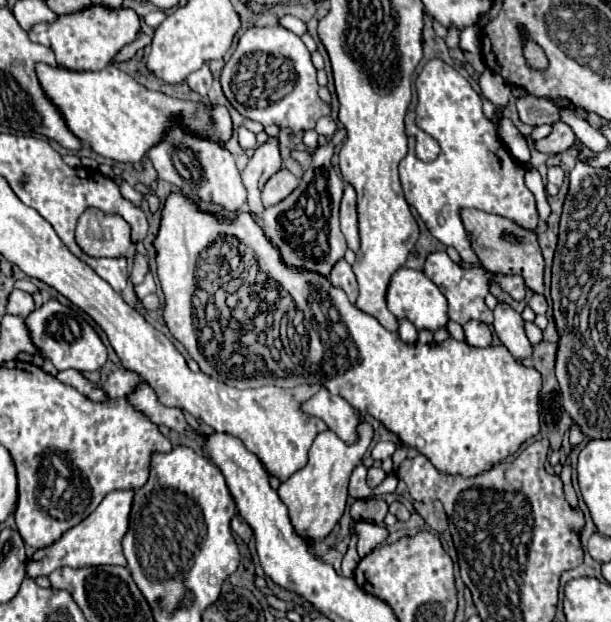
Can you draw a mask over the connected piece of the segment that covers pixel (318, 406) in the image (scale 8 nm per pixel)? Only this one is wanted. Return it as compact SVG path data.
M324 386L308 400L302 402L302 410L326 422L326 426L336 432L344 442L356 442L358 410L354 410L344 398L330 394Z

